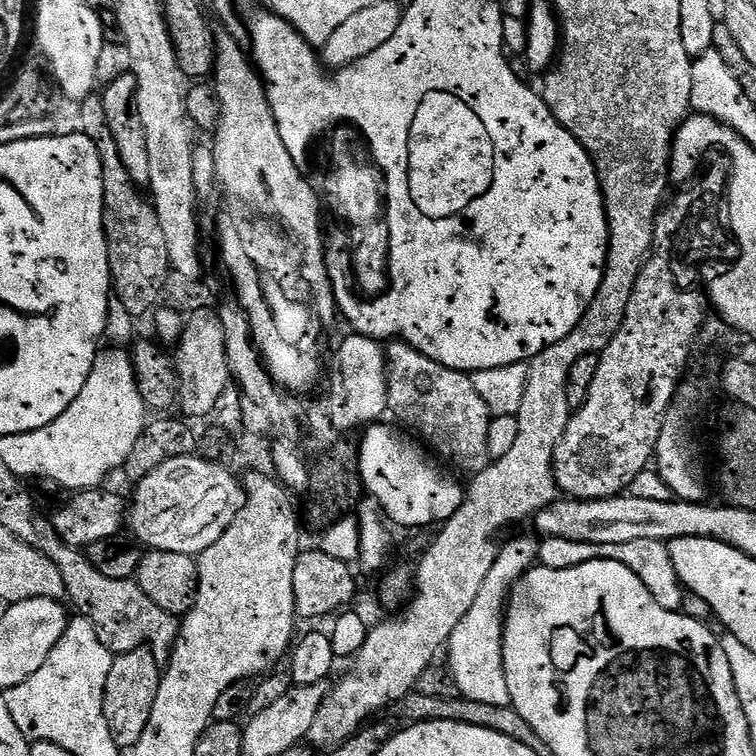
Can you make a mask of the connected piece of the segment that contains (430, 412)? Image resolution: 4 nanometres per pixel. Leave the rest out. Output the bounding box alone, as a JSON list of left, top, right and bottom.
[386,342,493,474]

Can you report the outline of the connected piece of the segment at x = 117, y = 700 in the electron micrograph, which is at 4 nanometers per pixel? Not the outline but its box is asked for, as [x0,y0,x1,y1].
[104,647,162,750]

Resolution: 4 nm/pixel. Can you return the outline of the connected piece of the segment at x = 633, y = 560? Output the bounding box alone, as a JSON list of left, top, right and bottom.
[538,536,686,612]

